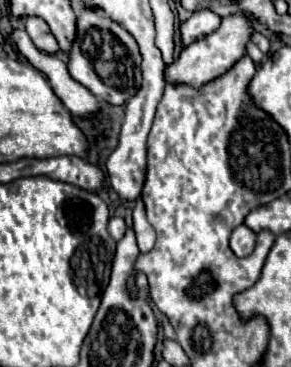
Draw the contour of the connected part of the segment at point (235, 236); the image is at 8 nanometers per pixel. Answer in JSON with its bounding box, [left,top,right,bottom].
[229,225,257,257]

